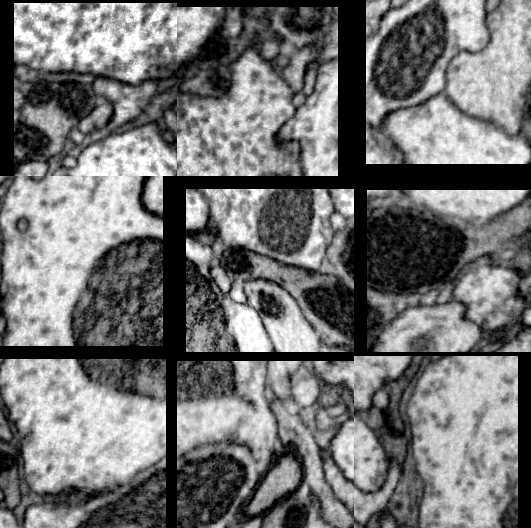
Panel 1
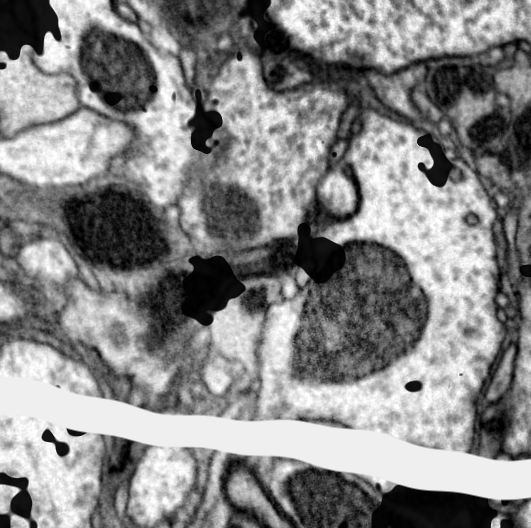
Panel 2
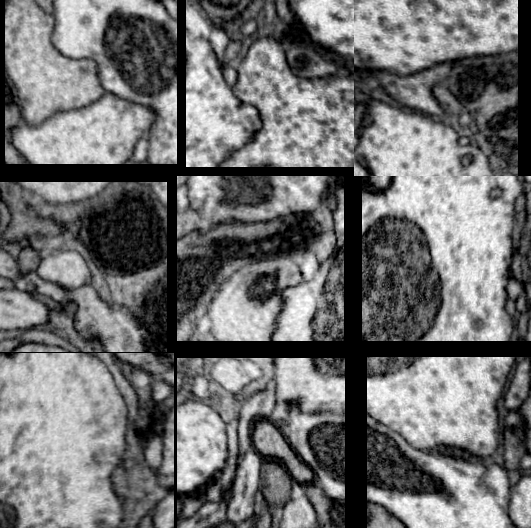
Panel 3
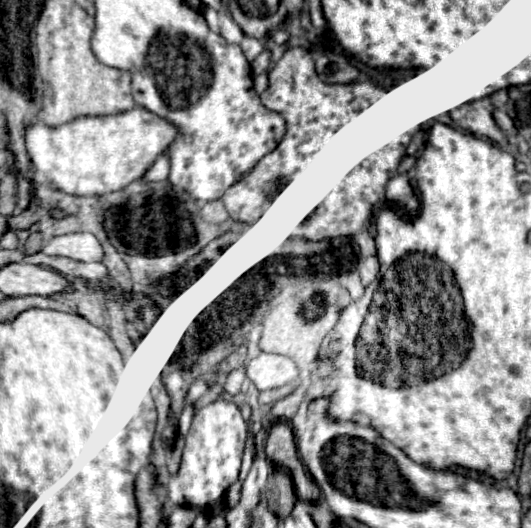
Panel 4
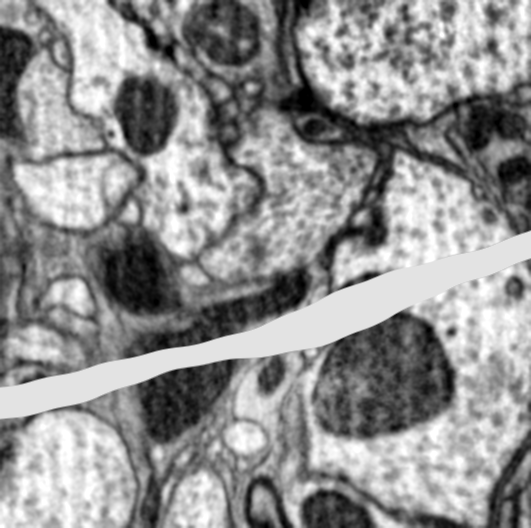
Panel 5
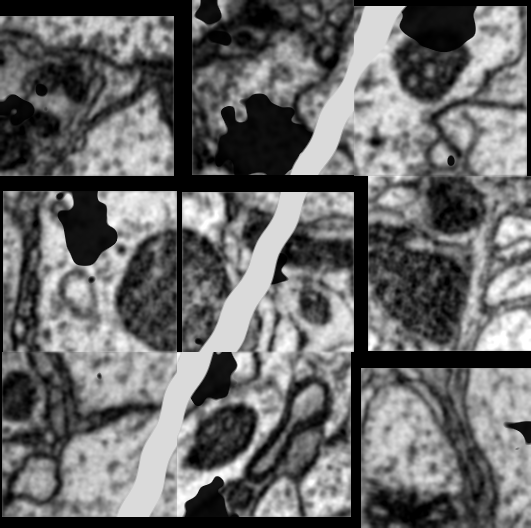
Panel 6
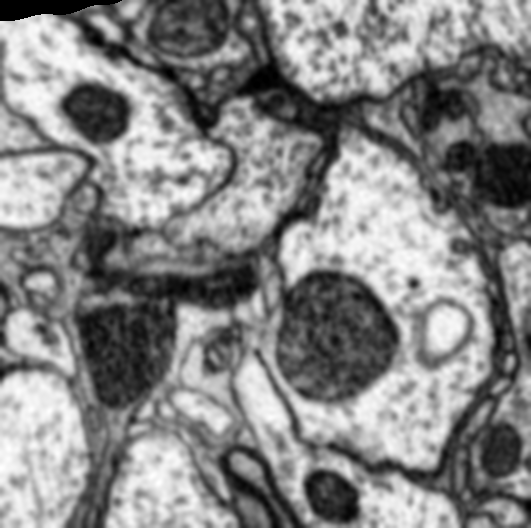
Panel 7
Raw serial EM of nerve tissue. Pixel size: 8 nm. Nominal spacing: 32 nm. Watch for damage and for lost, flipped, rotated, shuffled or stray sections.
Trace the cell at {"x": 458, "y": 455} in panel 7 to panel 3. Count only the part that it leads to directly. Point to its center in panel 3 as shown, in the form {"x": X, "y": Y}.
{"x": 515, "y": 426}

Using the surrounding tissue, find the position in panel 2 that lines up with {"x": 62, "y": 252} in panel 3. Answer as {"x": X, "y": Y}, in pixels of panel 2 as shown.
{"x": 43, "y": 239}

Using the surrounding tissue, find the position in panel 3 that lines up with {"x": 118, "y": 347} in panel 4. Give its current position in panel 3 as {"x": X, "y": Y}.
{"x": 111, "y": 370}

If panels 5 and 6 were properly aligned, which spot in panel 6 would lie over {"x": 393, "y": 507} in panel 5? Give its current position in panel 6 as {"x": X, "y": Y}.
{"x": 154, "y": 405}

